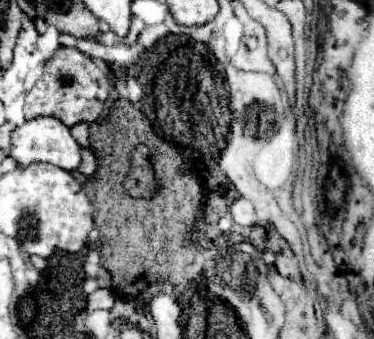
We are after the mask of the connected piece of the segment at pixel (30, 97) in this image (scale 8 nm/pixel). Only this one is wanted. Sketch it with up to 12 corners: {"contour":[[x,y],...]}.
{"contour":[[61,46],[25,96],[25,118],[95,122],[111,80]]}

